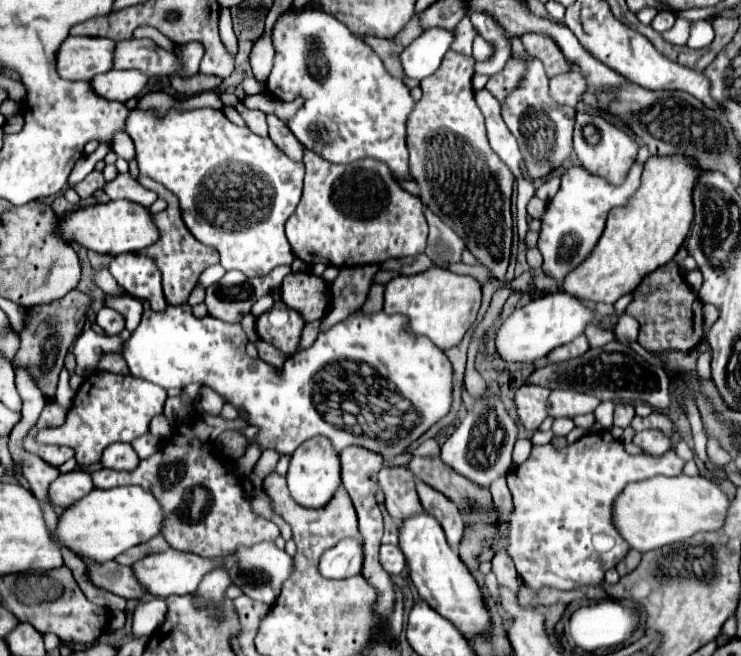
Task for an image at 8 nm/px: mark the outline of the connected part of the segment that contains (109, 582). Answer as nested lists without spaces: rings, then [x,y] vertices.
[[[115,561],[107,563],[97,563],[93,567],[87,567],[89,579],[97,585],[103,587],[123,599],[143,599],[147,595],[145,587],[139,583],[137,577],[133,577],[133,569],[125,565],[117,565]]]

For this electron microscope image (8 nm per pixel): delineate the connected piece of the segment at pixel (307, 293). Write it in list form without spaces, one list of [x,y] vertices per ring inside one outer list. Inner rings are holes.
[[[309,271],[289,273],[289,275],[283,279],[283,285],[281,285],[281,299],[283,299],[291,309],[295,309],[297,313],[301,313],[301,317],[305,319],[305,323],[311,323],[311,321],[321,319],[321,317],[329,311],[329,307],[331,307],[331,293],[329,293],[327,283],[323,281],[323,277],[315,277],[315,275],[309,273]]]

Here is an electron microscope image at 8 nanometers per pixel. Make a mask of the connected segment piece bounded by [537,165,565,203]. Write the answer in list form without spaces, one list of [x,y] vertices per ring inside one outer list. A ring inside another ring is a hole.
[[[561,165],[557,171],[553,171],[553,173],[547,177],[547,181],[541,185],[541,189],[537,191],[537,197],[539,197],[541,201],[545,201],[545,203],[547,203],[547,201],[552,199],[557,193],[559,183],[561,183],[561,175],[563,175],[563,171],[565,171],[565,165]]]

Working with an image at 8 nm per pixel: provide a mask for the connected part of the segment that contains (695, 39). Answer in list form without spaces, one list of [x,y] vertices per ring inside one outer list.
[[[695,21],[691,25],[691,35],[687,41],[687,47],[691,49],[703,49],[707,45],[711,45],[713,41],[713,27],[709,21]]]

